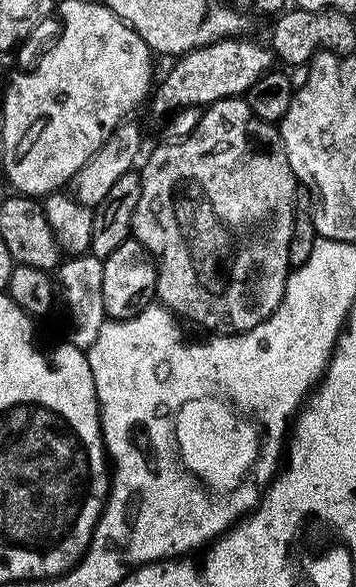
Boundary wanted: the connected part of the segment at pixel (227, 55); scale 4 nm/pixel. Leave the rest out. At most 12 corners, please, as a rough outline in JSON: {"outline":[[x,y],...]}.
{"outline":[[247,36],[183,55],[151,104],[163,124],[246,96],[277,66]]}

